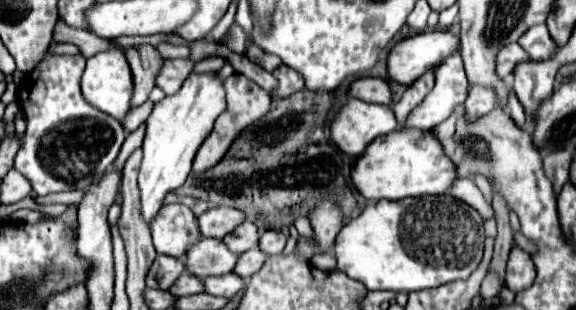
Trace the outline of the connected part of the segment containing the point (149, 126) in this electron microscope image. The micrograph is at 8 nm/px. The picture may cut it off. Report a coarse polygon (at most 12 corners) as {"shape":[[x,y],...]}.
{"shape":[[190,74],[146,120],[146,224],[186,182],[224,112],[222,80]]}

